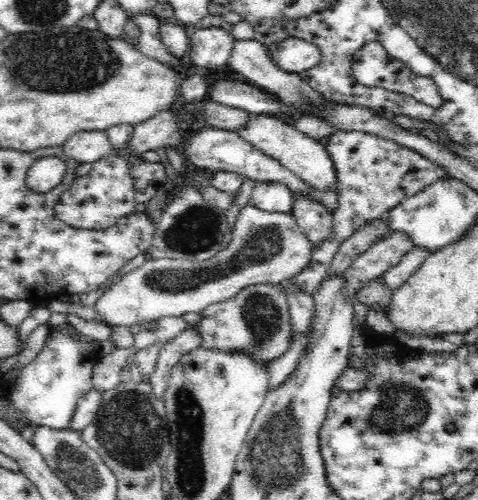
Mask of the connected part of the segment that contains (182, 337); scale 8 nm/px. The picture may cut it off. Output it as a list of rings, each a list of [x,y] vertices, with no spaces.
[[[187,327],[182,333],[176,335],[168,342],[162,343],[162,349],[158,353],[158,364],[154,375],[148,380],[152,384],[152,391],[158,399],[161,399],[162,392],[170,377],[171,368],[183,357],[194,349],[202,347],[204,336],[196,327]]]

